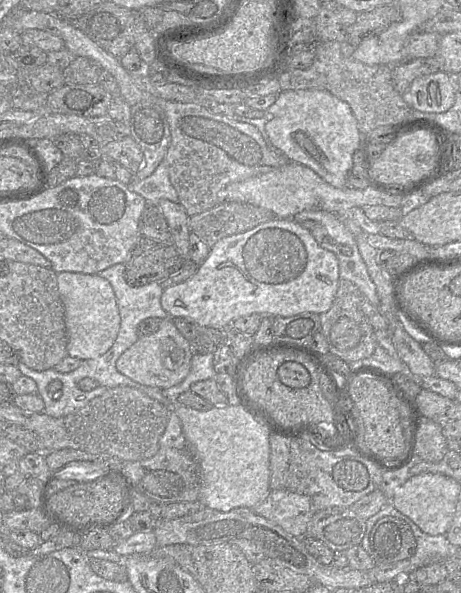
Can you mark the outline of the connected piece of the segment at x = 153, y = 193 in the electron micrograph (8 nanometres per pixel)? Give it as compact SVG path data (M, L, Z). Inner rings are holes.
M164 160L150 176L133 182L130 190L141 195L148 203L157 203L160 199L178 202L178 194L170 181Z

